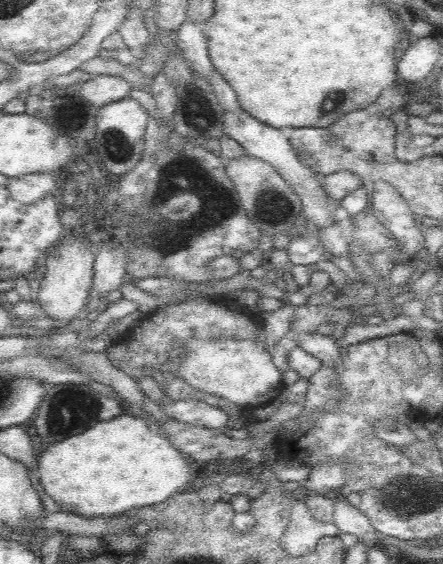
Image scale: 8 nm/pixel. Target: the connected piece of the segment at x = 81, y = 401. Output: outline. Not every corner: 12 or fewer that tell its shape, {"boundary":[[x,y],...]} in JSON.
{"boundary":[[89,385],[48,386],[35,426],[47,444],[121,414]]}

